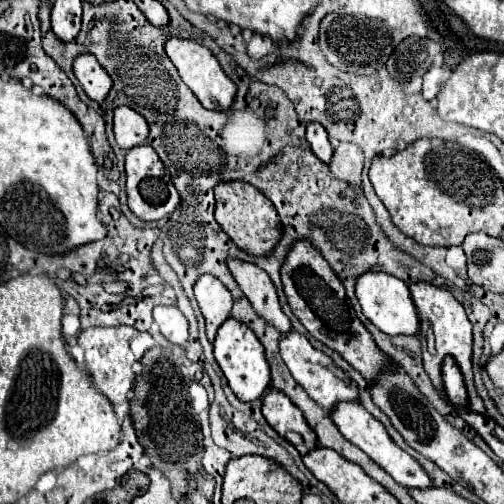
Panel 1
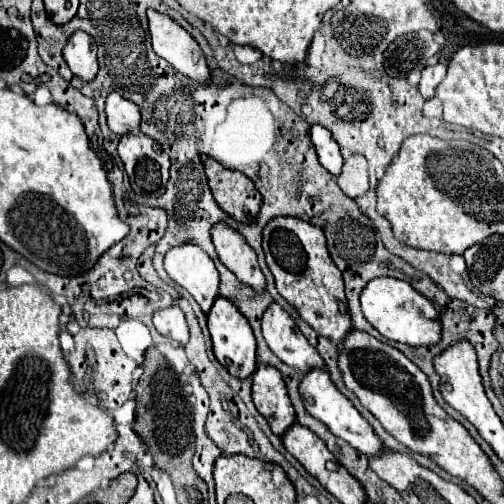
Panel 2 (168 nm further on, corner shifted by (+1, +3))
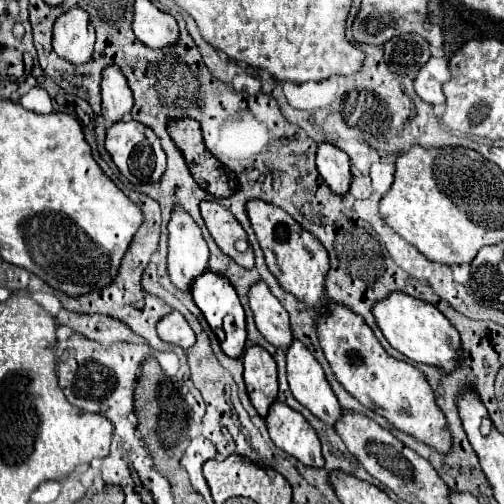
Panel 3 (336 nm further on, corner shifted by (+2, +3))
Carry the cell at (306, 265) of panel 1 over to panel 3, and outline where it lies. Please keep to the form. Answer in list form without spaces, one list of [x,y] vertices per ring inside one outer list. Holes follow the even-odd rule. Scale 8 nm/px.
[[[248,199],[246,213],[264,251],[266,265],[274,273],[282,289],[308,303],[308,307],[324,311],[324,303],[328,303],[328,295],[324,291],[324,277],[328,273],[328,253],[320,245],[320,241],[312,237],[312,233],[300,229],[300,225],[296,225],[296,221],[292,221],[292,217],[284,213],[284,209],[270,205],[262,199]]]

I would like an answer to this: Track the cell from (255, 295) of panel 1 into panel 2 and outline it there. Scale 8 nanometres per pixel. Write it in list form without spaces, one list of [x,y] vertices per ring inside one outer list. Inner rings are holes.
[[[225,223],[213,227],[211,235],[213,235],[213,245],[217,249],[221,263],[231,273],[235,273],[235,277],[241,283],[249,285],[257,293],[263,293],[265,287],[267,287],[267,281],[265,281],[265,275],[259,269],[257,255],[245,243],[245,239],[237,231],[227,227]]]

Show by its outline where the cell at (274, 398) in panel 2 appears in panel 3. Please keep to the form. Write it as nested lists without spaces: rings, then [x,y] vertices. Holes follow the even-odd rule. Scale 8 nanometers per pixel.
[[[250,345],[242,353],[244,383],[248,397],[260,417],[266,417],[268,407],[276,401],[276,361],[260,345]]]

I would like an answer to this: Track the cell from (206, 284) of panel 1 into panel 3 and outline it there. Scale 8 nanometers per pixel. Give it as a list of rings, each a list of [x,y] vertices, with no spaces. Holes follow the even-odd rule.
[[[180,205],[172,207],[168,233],[168,273],[172,283],[188,293],[190,283],[208,269],[208,245],[196,221]]]

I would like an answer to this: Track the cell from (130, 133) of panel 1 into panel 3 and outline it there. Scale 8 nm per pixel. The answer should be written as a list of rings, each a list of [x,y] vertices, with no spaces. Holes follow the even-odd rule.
[[[108,65],[102,71],[102,117],[110,123],[122,121],[132,111],[134,99],[124,73],[118,65]]]

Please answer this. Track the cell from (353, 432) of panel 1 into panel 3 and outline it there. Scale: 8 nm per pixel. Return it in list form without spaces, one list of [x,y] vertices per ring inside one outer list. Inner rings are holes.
[[[294,339],[286,349],[286,373],[292,395],[320,421],[334,425],[336,417],[342,413],[340,403],[326,381],[324,369],[298,339]]]

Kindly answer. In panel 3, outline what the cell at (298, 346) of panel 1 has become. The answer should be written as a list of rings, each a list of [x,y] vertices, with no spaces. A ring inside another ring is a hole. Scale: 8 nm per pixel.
[[[260,279],[248,291],[248,305],[254,313],[258,331],[276,347],[286,349],[292,343],[292,331],[288,325],[288,313],[280,301],[272,295],[268,285]]]

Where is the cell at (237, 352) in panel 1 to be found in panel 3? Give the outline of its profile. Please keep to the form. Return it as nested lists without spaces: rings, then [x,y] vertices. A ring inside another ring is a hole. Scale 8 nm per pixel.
[[[204,271],[202,275],[198,275],[192,285],[190,285],[190,293],[192,293],[192,299],[196,303],[196,307],[202,311],[202,315],[206,317],[208,325],[212,327],[212,331],[216,333],[220,345],[222,345],[222,351],[228,355],[228,357],[242,357],[242,351],[244,351],[244,345],[246,345],[246,321],[244,321],[244,309],[238,301],[238,295],[236,291],[232,289],[232,283],[228,281],[228,277],[220,275],[220,273],[214,273],[214,271]]]

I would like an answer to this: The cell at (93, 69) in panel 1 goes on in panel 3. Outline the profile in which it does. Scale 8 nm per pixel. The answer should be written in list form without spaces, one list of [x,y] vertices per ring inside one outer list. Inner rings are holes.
[[[72,7],[56,19],[52,47],[60,57],[72,63],[84,63],[92,57],[94,27],[84,9]]]

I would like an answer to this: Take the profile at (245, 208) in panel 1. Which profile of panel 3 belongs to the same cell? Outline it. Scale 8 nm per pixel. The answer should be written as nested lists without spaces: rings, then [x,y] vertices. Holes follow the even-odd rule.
[[[172,119],[168,121],[168,135],[182,151],[186,165],[194,181],[216,197],[228,197],[238,189],[238,181],[230,169],[226,169],[204,145],[200,123],[196,119]]]

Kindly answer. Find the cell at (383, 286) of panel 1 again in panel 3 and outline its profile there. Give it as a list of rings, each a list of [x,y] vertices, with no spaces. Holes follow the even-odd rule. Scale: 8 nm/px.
[[[392,293],[384,301],[378,301],[374,305],[374,317],[388,343],[396,351],[406,355],[410,361],[438,367],[442,373],[452,373],[454,369],[460,367],[464,359],[460,335],[434,305],[404,293]]]

